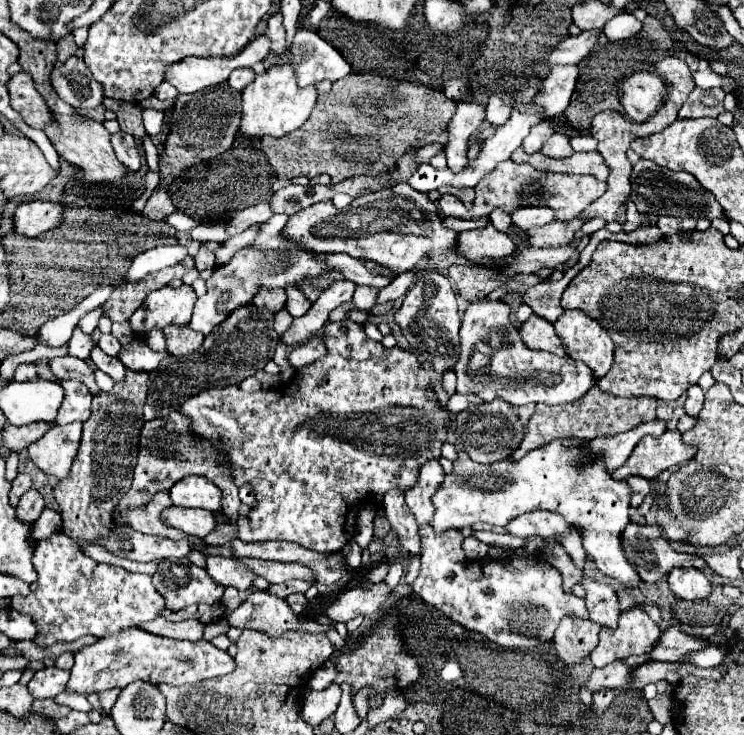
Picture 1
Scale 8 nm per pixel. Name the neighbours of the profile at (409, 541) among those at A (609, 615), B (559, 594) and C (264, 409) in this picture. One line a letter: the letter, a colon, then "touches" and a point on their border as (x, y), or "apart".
A: apart
B: touches (416, 521)
C: touches (395, 487)

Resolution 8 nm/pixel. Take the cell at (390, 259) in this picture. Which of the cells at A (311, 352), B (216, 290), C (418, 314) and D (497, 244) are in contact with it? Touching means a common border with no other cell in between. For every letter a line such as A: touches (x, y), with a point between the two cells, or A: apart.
A: apart
B: touches (293, 244)
C: touches (433, 269)
D: touches (458, 252)

